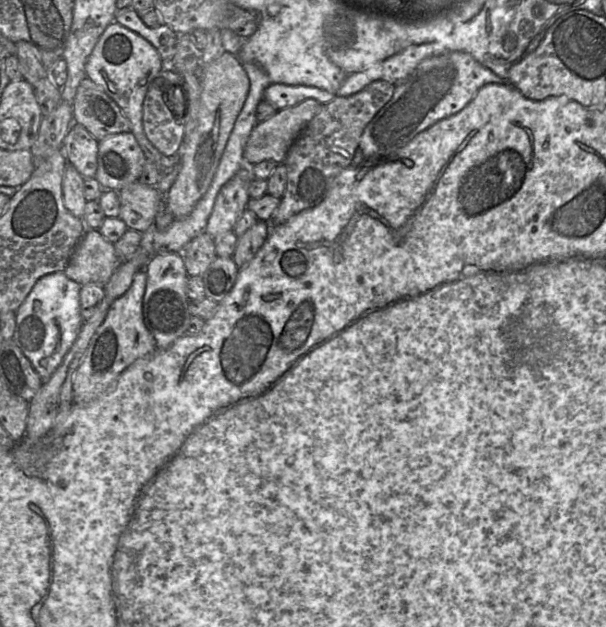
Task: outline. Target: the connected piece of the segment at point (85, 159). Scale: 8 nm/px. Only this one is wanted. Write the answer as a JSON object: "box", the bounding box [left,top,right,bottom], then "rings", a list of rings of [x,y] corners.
{"box":[63,123,98,178],"rings":[[[73,123],[63,142],[68,164],[73,165],[84,178],[94,178],[98,168],[98,144],[87,129]]]}

